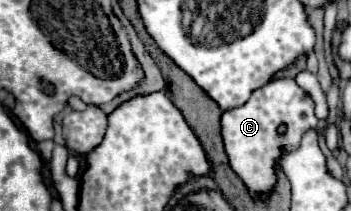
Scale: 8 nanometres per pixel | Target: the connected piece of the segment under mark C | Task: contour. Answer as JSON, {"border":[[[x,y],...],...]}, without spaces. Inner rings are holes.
{"border":[[[271,79],[265,87],[257,89],[245,105],[223,113],[223,141],[231,167],[255,193],[267,193],[267,185],[271,185],[271,177],[275,177],[275,173],[271,173],[271,161],[279,161],[281,149],[295,149],[307,129],[317,129],[319,119],[313,107],[313,99],[293,79]],[[279,123],[287,125],[285,135],[277,133]]]}

